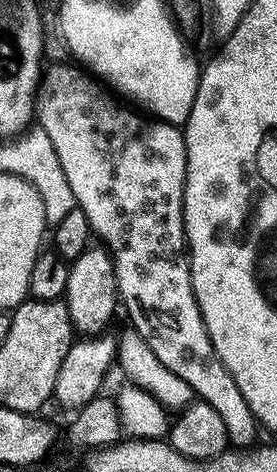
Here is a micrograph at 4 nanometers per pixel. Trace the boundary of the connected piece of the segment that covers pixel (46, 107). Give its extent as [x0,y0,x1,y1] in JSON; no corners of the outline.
[36,66,260,448]

